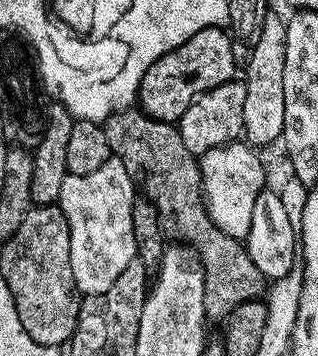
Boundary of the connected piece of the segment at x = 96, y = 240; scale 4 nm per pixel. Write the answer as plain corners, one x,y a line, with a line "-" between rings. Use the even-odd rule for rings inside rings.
111,156
105,163
101,163
101,167
97,167
97,171
90,172
89,175
73,175
68,173
65,183
61,183
61,195
58,199
59,210
65,215
65,219
69,223
69,263
73,263
73,279
75,280
75,288
80,294
90,295
100,293
101,291
109,291
109,286
117,280
117,275
121,275
121,271
125,271
125,267
129,267
129,263
136,260
137,250
134,243
133,233
133,203
137,198
137,185
133,180
131,173
125,171
125,163
116,156

